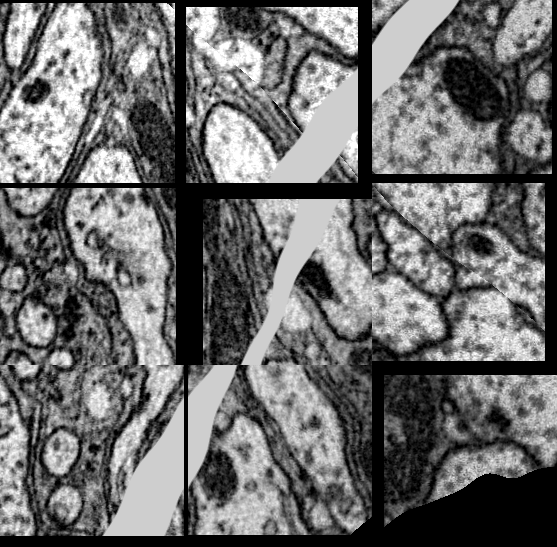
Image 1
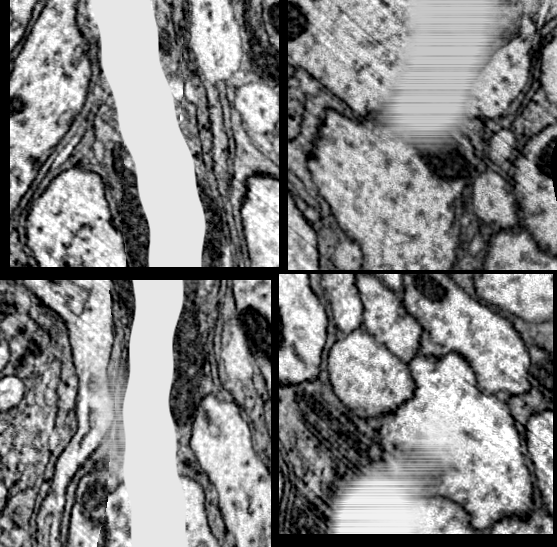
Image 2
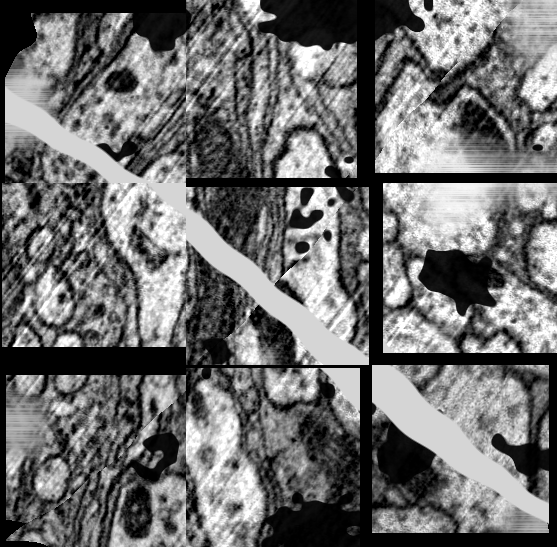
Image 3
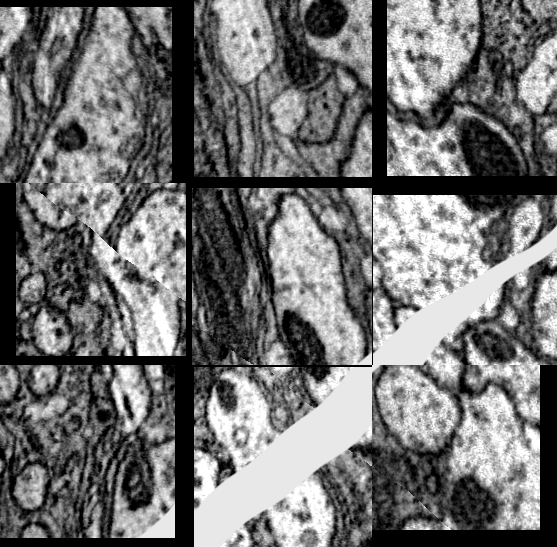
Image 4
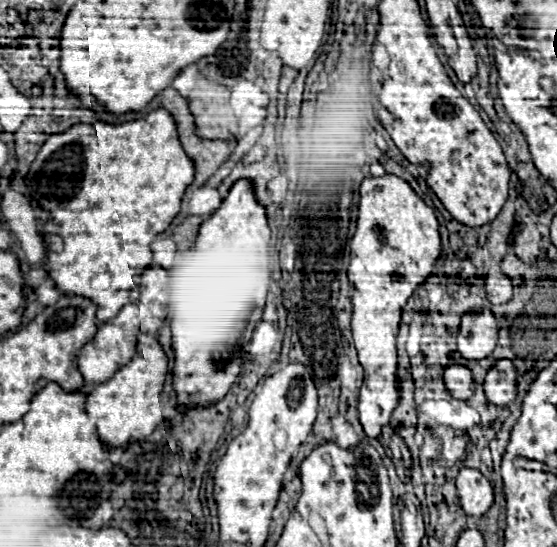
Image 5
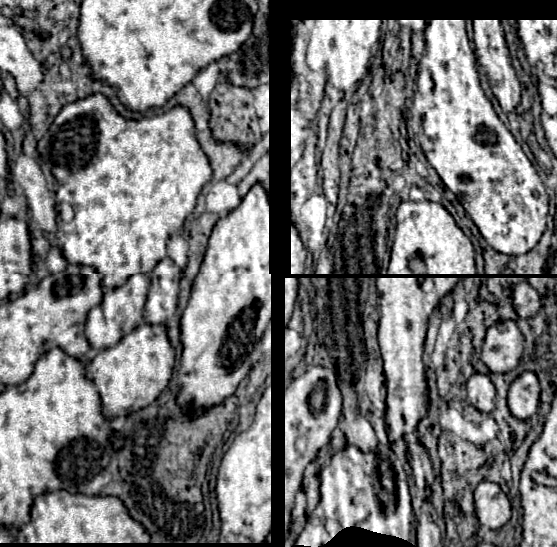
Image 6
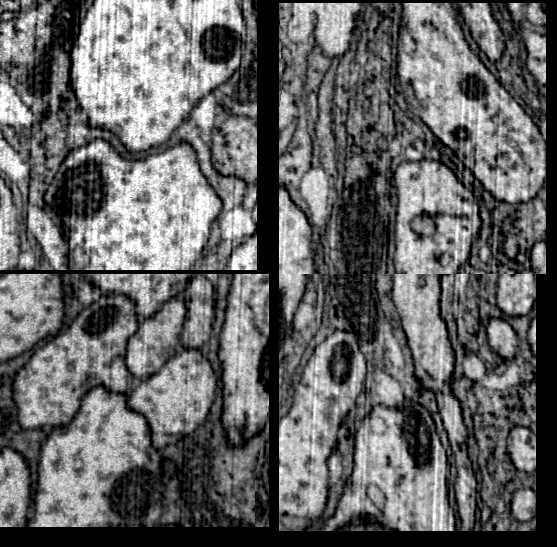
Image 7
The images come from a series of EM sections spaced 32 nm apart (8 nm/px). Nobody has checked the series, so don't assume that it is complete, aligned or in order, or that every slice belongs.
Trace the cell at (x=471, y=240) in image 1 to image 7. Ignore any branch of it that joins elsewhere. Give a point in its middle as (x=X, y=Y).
(x=49, y=388)

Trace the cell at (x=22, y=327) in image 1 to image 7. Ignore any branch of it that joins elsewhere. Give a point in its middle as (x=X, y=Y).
(x=518, y=291)

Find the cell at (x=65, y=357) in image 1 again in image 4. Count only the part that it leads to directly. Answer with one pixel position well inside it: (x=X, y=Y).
(x=44, y=379)

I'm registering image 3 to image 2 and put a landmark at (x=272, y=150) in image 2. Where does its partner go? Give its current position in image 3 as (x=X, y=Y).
(x=318, y=96)

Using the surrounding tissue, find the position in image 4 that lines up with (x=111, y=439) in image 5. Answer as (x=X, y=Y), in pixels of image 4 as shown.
(x=440, y=448)

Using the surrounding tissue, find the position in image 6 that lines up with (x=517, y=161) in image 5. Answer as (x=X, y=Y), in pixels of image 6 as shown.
(x=556, y=194)

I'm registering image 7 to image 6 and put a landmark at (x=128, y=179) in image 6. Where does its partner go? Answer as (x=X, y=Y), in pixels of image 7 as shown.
(x=139, y=218)

